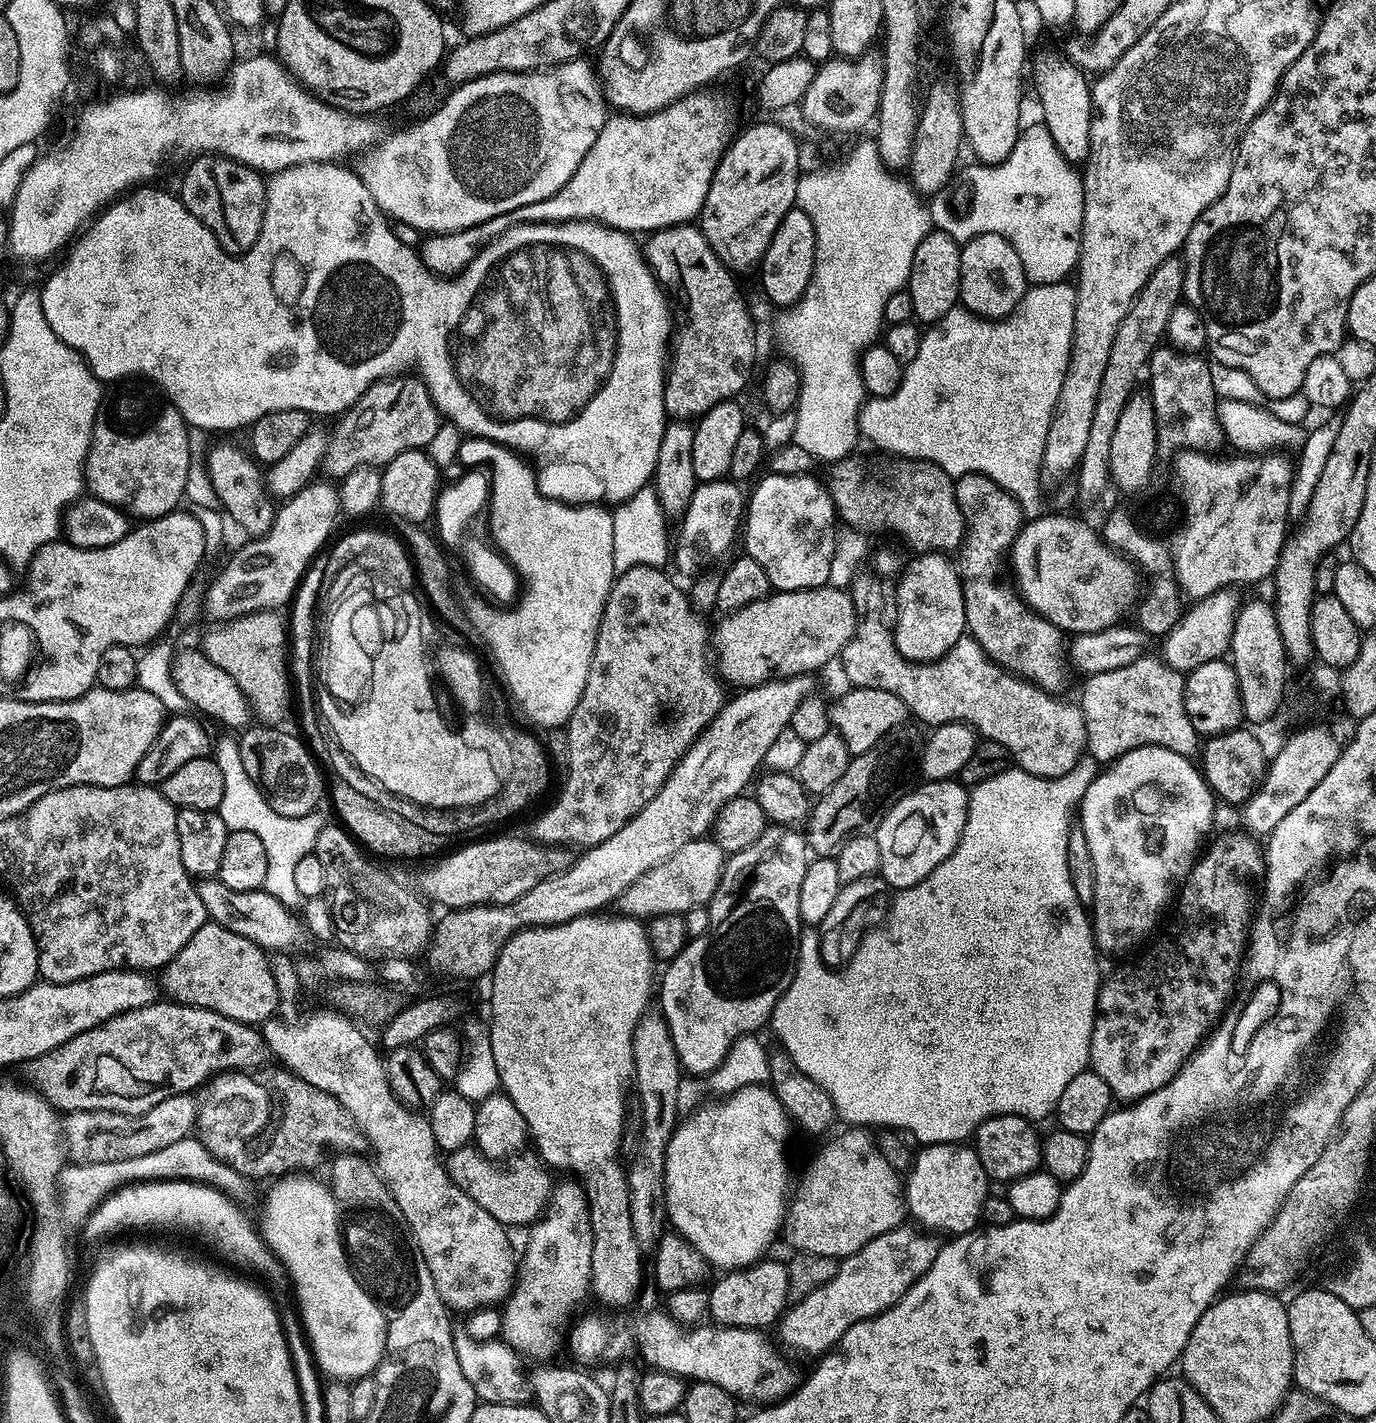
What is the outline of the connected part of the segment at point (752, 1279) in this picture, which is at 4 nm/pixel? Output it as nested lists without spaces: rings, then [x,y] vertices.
[[[761,1259],[755,1264],[748,1265],[747,1268],[728,1270],[723,1273],[720,1281],[717,1279],[711,1285],[708,1292],[707,1315],[713,1316],[717,1325],[725,1328],[758,1328],[768,1330],[768,1327],[775,1325],[783,1317],[789,1307],[788,1299],[788,1270],[783,1263],[779,1264],[776,1260]]]

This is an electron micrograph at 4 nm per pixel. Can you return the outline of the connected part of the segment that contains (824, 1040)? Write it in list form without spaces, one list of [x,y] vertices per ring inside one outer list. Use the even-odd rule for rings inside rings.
[[[1009,766],[1003,772],[986,778],[981,784],[972,786],[968,793],[966,826],[962,830],[962,838],[958,838],[958,846],[954,846],[950,858],[946,858],[930,874],[926,874],[926,878],[922,878],[922,882],[918,882],[909,888],[901,888],[893,895],[896,897],[893,898],[892,905],[888,908],[888,917],[881,922],[878,928],[872,930],[870,928],[863,933],[851,960],[847,961],[839,970],[833,970],[824,963],[820,956],[820,938],[815,931],[808,930],[801,935],[796,973],[790,982],[790,986],[774,1006],[770,1028],[776,1031],[776,1036],[780,1039],[779,1047],[788,1052],[790,1058],[794,1058],[794,1066],[798,1066],[798,1070],[802,1070],[802,1074],[806,1074],[806,1078],[814,1078],[814,1082],[818,1082],[820,1089],[826,1094],[830,1094],[830,1098],[836,1107],[836,1115],[841,1121],[845,1120],[843,1122],[845,1125],[871,1126],[876,1130],[899,1130],[904,1134],[907,1134],[906,1132],[916,1132],[917,1138],[921,1140],[919,1143],[924,1146],[929,1144],[959,1144],[967,1141],[975,1133],[979,1124],[995,1116],[1020,1116],[1024,1120],[1033,1122],[1044,1120],[1047,1116],[1049,1119],[1055,1113],[1058,1098],[1062,1098],[1062,1090],[1066,1090],[1067,1084],[1072,1079],[1078,1078],[1078,1074],[1082,1074],[1089,1067],[1090,1038],[1097,1017],[1096,999],[1100,993],[1102,972],[1100,976],[1100,964],[1096,961],[1098,949],[1096,940],[1092,937],[1092,922],[1089,913],[1086,911],[1085,901],[1083,904],[1080,901],[1079,894],[1076,893],[1076,884],[1072,881],[1072,868],[1068,865],[1068,808],[1075,809],[1079,805],[1081,798],[1084,797],[1086,787],[1085,777],[1082,778],[1076,775],[1056,776],[1051,780],[1045,776],[1035,776],[1029,772],[1023,772],[1022,769],[1015,766]]]

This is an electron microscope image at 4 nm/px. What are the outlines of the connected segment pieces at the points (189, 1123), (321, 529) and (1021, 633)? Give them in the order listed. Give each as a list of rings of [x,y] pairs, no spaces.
[[[192,1094],[171,1096],[166,1102],[160,1102],[149,1112],[141,1116],[127,1116],[117,1112],[70,1112],[66,1120],[66,1152],[73,1156],[76,1164],[99,1164],[118,1162],[119,1160],[133,1160],[142,1158],[146,1154],[154,1154],[154,1150],[162,1150],[162,1146],[170,1146],[182,1138],[192,1136],[196,1127],[197,1097]]]
[[[313,482],[308,484],[302,490],[298,490],[298,494],[296,496],[287,497],[287,499],[285,499],[283,503],[281,503],[279,507],[277,507],[276,520],[275,522],[273,522],[272,528],[269,530],[269,532],[267,532],[264,536],[261,536],[259,538],[252,538],[249,539],[247,542],[244,542],[248,544],[242,545],[241,548],[238,549],[237,552],[234,553],[233,556],[225,562],[224,569],[222,569],[221,572],[213,578],[213,580],[210,580],[210,583],[207,585],[206,591],[203,593],[203,595],[205,594],[204,612],[206,615],[209,616],[210,619],[212,619],[212,622],[233,620],[234,618],[245,616],[246,614],[250,614],[251,612],[271,612],[273,610],[280,610],[283,609],[282,606],[284,603],[285,605],[287,605],[289,601],[291,601],[293,597],[295,597],[297,593],[297,588],[300,584],[300,580],[303,578],[305,572],[310,568],[310,565],[312,564],[311,560],[315,558],[316,551],[318,551],[320,547],[322,547],[321,549],[323,549],[325,545],[329,543],[328,535],[331,534],[332,527],[334,527],[336,524],[336,516],[339,517],[341,515],[339,491],[337,491],[337,489],[333,487],[331,483],[328,484],[319,484],[319,482]]]
[[[982,474],[957,476],[954,483],[964,519],[958,571],[964,595],[967,635],[973,636],[994,663],[1021,680],[1028,680],[1046,692],[1063,693],[1060,691],[1067,686],[1068,670],[1070,672],[1065,633],[1033,611],[1010,583],[1009,577],[1008,580],[1004,577],[1006,557],[1026,520],[1020,504],[1002,486]]]

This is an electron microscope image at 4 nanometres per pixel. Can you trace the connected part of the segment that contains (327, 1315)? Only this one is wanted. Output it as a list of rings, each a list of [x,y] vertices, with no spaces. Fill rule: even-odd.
[[[285,1174],[275,1181],[276,1184],[268,1192],[268,1197],[264,1200],[264,1213],[258,1219],[258,1227],[261,1236],[264,1237],[266,1246],[270,1246],[270,1250],[276,1257],[284,1263],[284,1269],[288,1271],[291,1291],[294,1293],[294,1299],[298,1305],[300,1319],[304,1326],[304,1331],[308,1333],[308,1339],[312,1346],[312,1355],[316,1357],[317,1365],[325,1377],[332,1380],[343,1380],[351,1382],[358,1380],[362,1376],[371,1376],[375,1373],[377,1366],[384,1359],[384,1343],[386,1342],[386,1334],[388,1333],[388,1323],[384,1320],[384,1311],[380,1305],[376,1303],[371,1292],[360,1283],[357,1273],[348,1265],[350,1261],[349,1253],[346,1251],[345,1241],[342,1239],[342,1223],[340,1224],[340,1212],[338,1201],[332,1195],[332,1189],[324,1180],[315,1180],[312,1174]]]

